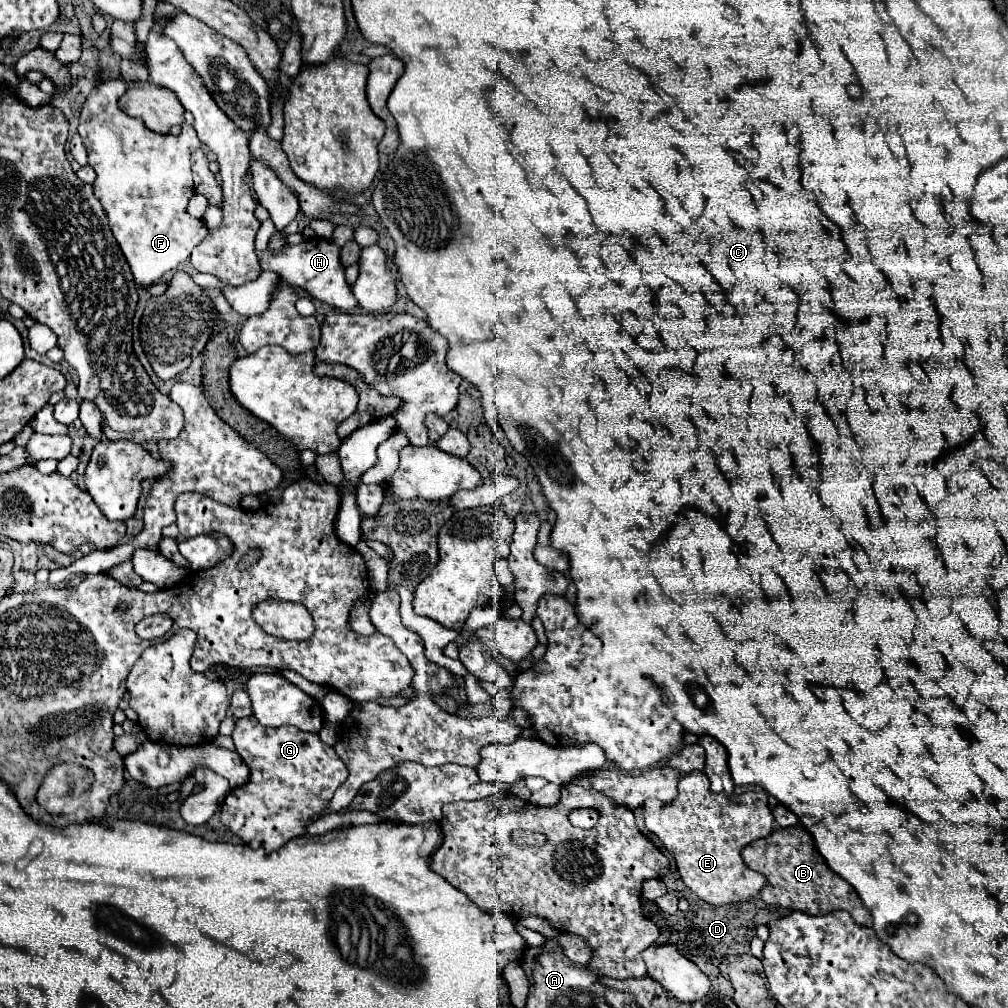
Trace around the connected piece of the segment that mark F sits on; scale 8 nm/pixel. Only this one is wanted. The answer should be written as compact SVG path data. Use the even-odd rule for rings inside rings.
M121 78L95 86L93 94L99 94L101 100L93 106L83 104L79 134L89 154L89 166L97 172L93 192L109 218L111 232L131 266L135 282L147 286L185 262L209 232L203 220L187 212L187 202L195 194L191 152L203 144L187 130L177 136L161 136L151 132L143 120L127 116L119 108L119 98L125 92L127 84Z

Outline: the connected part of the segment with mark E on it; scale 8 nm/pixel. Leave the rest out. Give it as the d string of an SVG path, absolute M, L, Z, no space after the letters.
M691 772L679 780L679 796L673 802L663 804L659 800L647 800L643 804L643 816L647 830L673 854L685 886L707 904L725 906L749 900L763 890L765 876L745 866L741 850L769 836L775 828L765 792L737 796L713 794L709 790L709 778L703 772Z

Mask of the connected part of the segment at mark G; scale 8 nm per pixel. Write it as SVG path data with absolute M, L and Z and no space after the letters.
M251 716L237 720L231 738L237 754L249 766L251 778L225 798L221 824L251 848L273 852L305 834L307 822L325 812L325 800L333 798L335 790L349 776L335 748L325 744L315 732L301 732L291 726L265 728Z

